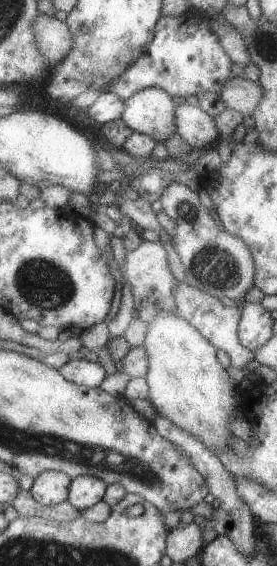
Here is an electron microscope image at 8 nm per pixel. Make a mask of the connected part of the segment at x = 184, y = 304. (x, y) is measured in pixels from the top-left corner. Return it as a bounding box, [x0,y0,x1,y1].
[172,282,255,370]

